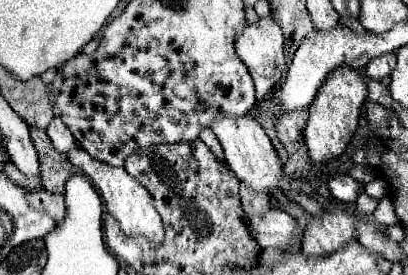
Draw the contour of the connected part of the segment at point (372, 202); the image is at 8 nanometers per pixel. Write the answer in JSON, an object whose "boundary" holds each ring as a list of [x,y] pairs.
{"boundary":[[[361,191],[361,193],[359,193],[359,199],[357,199],[355,205],[357,205],[357,211],[359,211],[359,213],[363,213],[363,215],[371,215],[371,213],[375,211],[377,203],[379,203],[377,199],[371,199],[365,191]]]}

